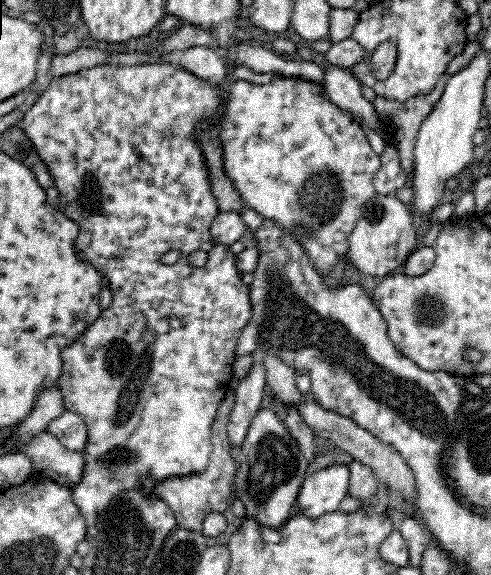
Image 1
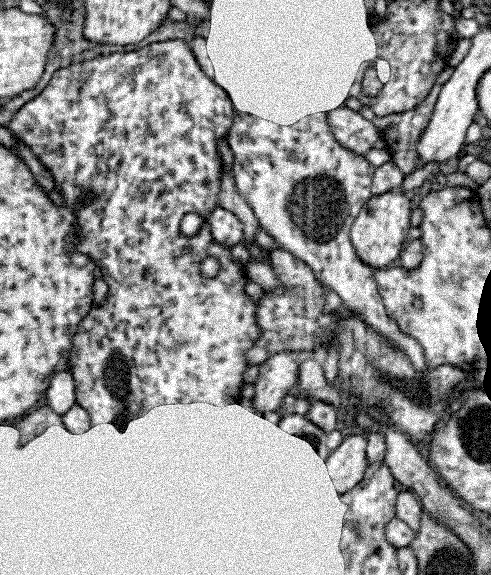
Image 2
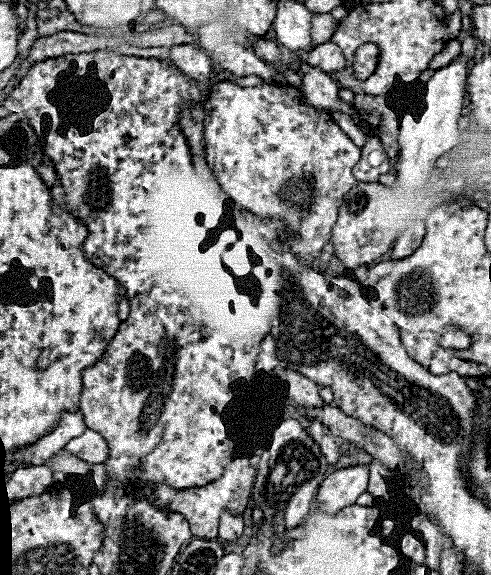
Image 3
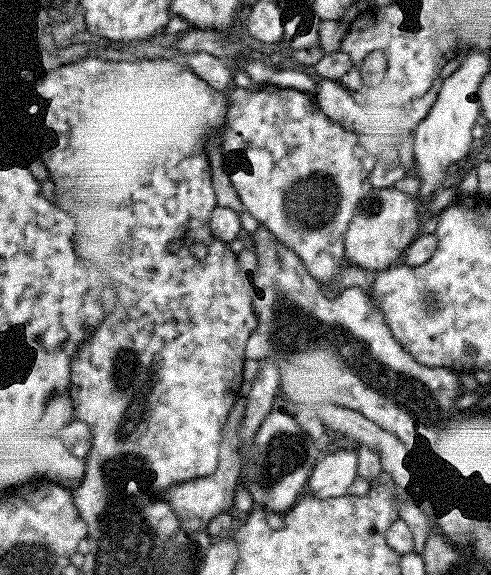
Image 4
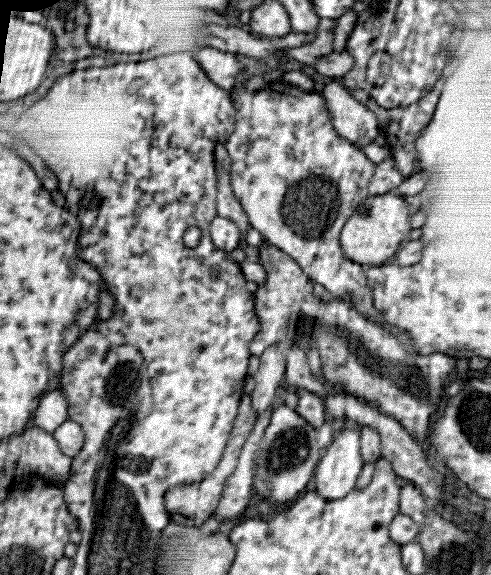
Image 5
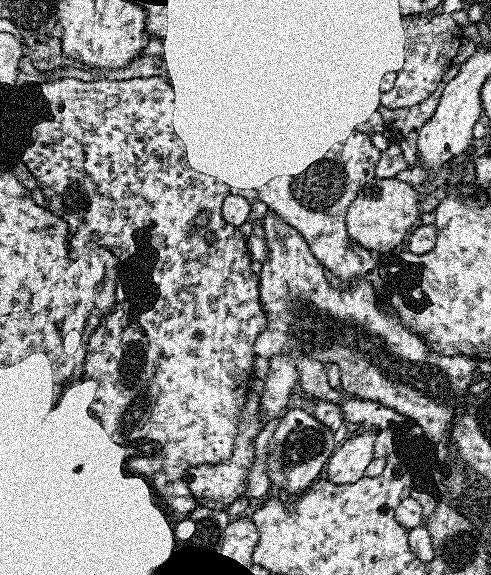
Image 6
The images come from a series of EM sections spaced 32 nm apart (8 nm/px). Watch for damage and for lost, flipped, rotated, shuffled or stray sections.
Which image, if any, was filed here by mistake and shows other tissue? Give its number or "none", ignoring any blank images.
none

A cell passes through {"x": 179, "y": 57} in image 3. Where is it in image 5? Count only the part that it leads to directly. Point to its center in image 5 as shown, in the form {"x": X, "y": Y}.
{"x": 221, "y": 67}

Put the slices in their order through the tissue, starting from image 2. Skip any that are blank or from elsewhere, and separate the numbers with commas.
2, 5, 6, 4, 1, 3

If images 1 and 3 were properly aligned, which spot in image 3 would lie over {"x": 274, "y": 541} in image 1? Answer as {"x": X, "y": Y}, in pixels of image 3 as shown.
{"x": 294, "y": 536}

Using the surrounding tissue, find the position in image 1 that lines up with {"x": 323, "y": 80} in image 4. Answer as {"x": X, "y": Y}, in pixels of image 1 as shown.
{"x": 332, "y": 68}

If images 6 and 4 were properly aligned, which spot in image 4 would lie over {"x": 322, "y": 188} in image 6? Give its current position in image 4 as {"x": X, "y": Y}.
{"x": 318, "y": 206}

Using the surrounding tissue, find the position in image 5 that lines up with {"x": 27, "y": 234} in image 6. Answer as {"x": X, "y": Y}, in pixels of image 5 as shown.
{"x": 37, "y": 233}

